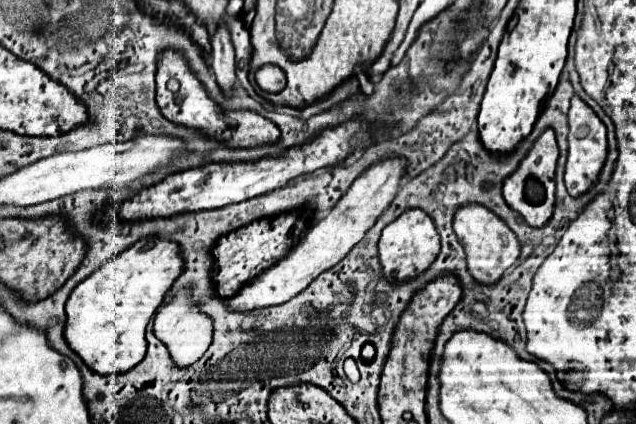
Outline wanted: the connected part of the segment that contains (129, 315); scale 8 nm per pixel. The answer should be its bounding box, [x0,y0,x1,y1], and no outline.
[65,236,183,376]

